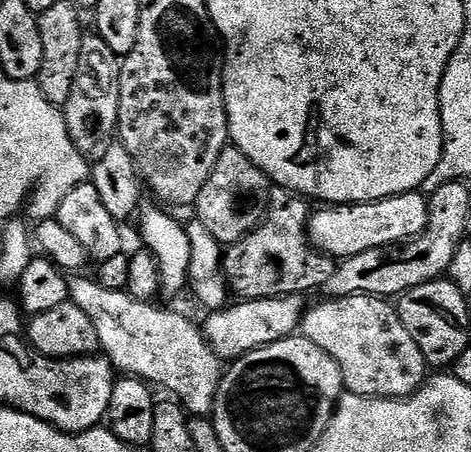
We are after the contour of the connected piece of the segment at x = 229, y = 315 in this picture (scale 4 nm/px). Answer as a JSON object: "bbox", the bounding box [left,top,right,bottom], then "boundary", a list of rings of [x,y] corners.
{"bbox":[204,295,308,361],"boundary":[[[285,295],[279,299],[248,299],[235,302],[233,305],[227,305],[221,311],[211,311],[205,317],[204,334],[206,340],[212,345],[212,349],[224,361],[233,361],[239,359],[241,355],[252,353],[264,345],[272,345],[276,341],[286,339],[289,335],[295,334],[302,326],[302,316],[308,310],[307,300],[301,295]]]}

